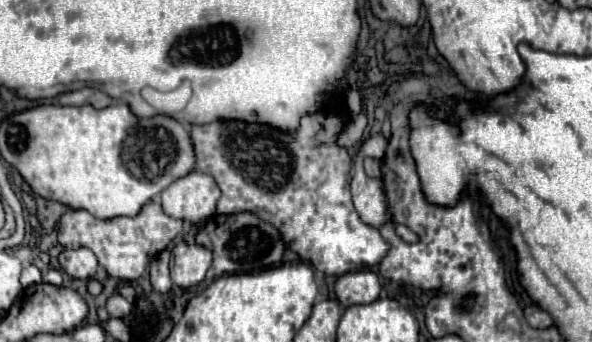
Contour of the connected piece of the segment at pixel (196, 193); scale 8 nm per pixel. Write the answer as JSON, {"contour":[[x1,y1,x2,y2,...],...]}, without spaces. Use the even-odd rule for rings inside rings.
{"contour":[[192,171,188,177,182,177,164,189,162,209,174,219,196,223,216,213,218,199,220,189,216,181,206,173]]}

